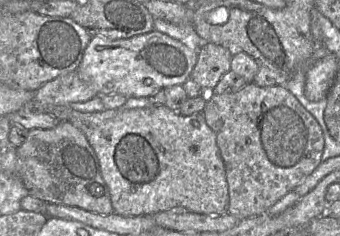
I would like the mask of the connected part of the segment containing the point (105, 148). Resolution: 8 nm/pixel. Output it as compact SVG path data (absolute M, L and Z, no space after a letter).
M34 99L23 108L70 122L85 134L99 160L115 213L152 216L175 207L206 215L228 212L225 165L216 134L207 124L203 112L185 116L166 105L81 112Z

